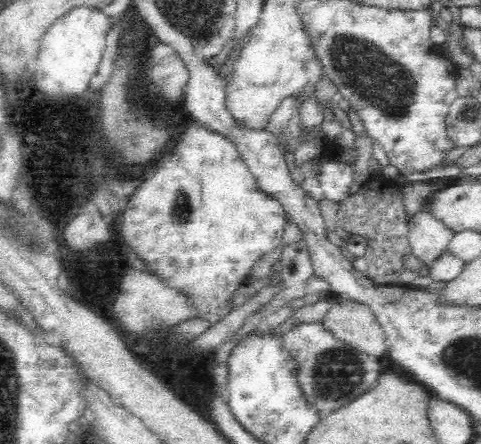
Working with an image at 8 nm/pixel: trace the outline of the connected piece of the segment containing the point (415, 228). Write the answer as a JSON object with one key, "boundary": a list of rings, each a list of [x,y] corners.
{"boundary":[[[425,207],[407,225],[410,254],[423,264],[421,268],[430,269],[437,258],[447,252],[455,232],[437,222]]]}

